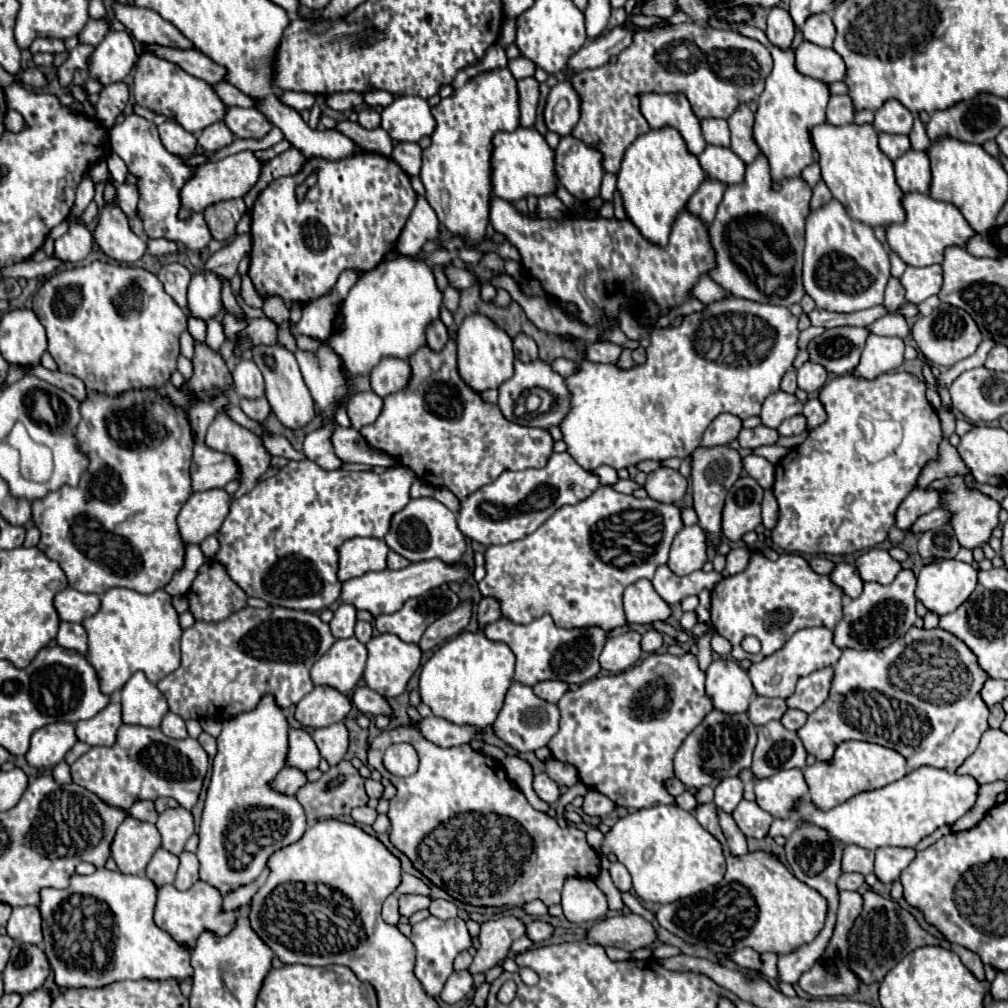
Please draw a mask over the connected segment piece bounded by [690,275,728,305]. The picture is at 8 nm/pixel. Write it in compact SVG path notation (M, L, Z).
M700 275L698 277L698 281L696 281L696 285L692 287L692 291L690 291L690 297L694 297L694 299L698 299L698 301L702 301L702 303L714 303L716 299L722 299L722 297L726 297L728 293L718 285L718 283L714 283L708 275Z

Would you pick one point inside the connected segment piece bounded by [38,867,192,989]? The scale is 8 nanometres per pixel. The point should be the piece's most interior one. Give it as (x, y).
(143, 951)

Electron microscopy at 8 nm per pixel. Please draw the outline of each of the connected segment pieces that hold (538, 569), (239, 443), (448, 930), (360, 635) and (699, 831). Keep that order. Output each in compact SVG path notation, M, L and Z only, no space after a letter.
M600 487L584 503L556 511L556 515L532 535L508 545L490 545L484 553L486 577L478 583L478 589L482 597L496 599L502 617L512 623L524 625L548 613L556 627L562 629L600 627L608 631L626 623L622 591L642 577L652 579L656 567L668 561L668 549L682 527L684 523L676 505L656 503L648 497L636 499L634 495L618 493L612 487Z
M218 413L218 415L214 417L214 421L210 423L208 433L206 433L206 447L214 449L214 451L220 451L220 453L228 453L228 455L234 457L234 461L236 461L236 465L238 465L238 473L240 473L240 475L238 475L240 487L238 487L238 491L232 495L232 499L238 499L238 497L250 493L250 491L258 485L260 477L270 469L270 459L272 459L272 455L266 451L266 447L264 447L264 443L262 443L262 437L258 437L256 433L244 429L242 425L238 425L236 421L232 421L226 413Z
M428 917L416 925L412 925L412 935L410 935L414 947L416 947L416 977L420 979L424 991L430 997L438 997L446 979L450 977L452 969L452 961L460 951L466 951L468 947L472 947L466 923L460 917L454 919L436 919L436 917Z
M358 621L358 623L356 623L356 633L354 633L354 637L356 637L358 641L362 641L362 643L368 643L370 637L372 637L372 625L366 623L366 621Z
M654 805L638 809L614 823L600 845L602 853L614 853L630 871L632 887L644 901L672 903L696 895L724 877L726 863L722 845L696 821L690 811L678 805Z

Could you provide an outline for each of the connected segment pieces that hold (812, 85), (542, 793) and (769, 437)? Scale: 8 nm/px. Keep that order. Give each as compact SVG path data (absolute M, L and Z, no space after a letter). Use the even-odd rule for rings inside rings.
M710 17L708 25L716 29L736 31L744 36L760 41L769 49L774 59L774 69L766 77L766 89L758 97L758 111L752 127L752 139L758 145L760 153L770 163L770 175L772 175L772 187L780 189L782 179L800 177L802 169L810 163L816 163L816 149L812 147L810 129L814 125L824 123L824 111L830 99L830 91L826 83L820 83L818 79L808 79L806 75L800 75L792 63L792 51L780 51L773 46L765 32L746 23L724 23L717 17Z
M540 773L540 775L534 775L534 791L538 793L538 797L546 803L556 803L558 797L560 797L560 791L558 791L558 785L546 775L546 773Z
M758 425L754 429L742 429L738 435L738 443L748 449L756 449L762 445L774 445L776 439L778 439L778 431L766 425Z

